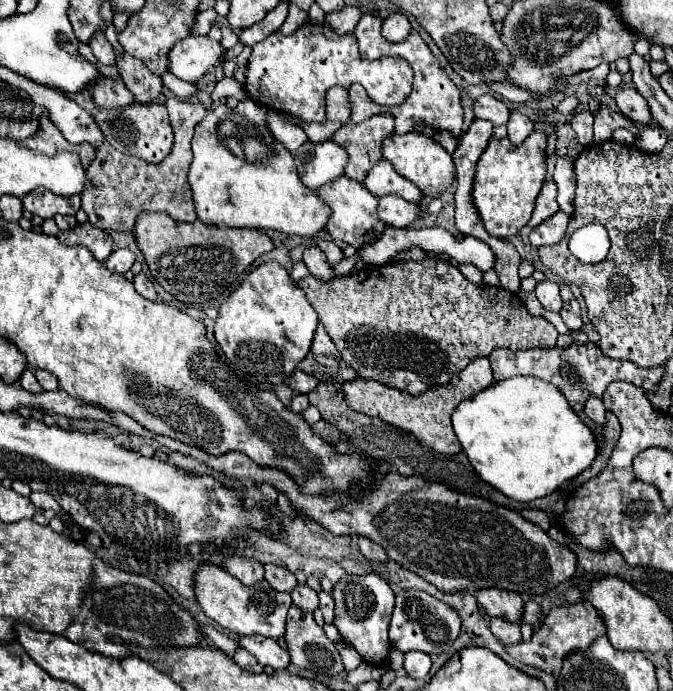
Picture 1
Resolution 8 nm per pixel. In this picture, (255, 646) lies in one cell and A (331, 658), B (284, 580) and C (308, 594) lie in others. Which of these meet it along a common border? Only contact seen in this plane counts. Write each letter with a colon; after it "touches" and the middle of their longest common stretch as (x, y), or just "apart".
A: touches (288, 654)
B: apart
C: apart

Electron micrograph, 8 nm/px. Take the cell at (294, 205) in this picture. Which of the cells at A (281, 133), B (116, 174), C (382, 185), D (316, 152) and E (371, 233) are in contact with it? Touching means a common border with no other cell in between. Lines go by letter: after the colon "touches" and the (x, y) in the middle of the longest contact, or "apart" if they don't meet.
A: touches (276, 138)
B: touches (190, 165)
C: apart
D: touches (300, 177)
E: touches (327, 205)

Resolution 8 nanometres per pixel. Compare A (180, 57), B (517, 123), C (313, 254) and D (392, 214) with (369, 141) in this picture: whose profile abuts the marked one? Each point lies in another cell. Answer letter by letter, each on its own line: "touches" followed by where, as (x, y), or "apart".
A: apart
B: apart
C: apart
D: apart

